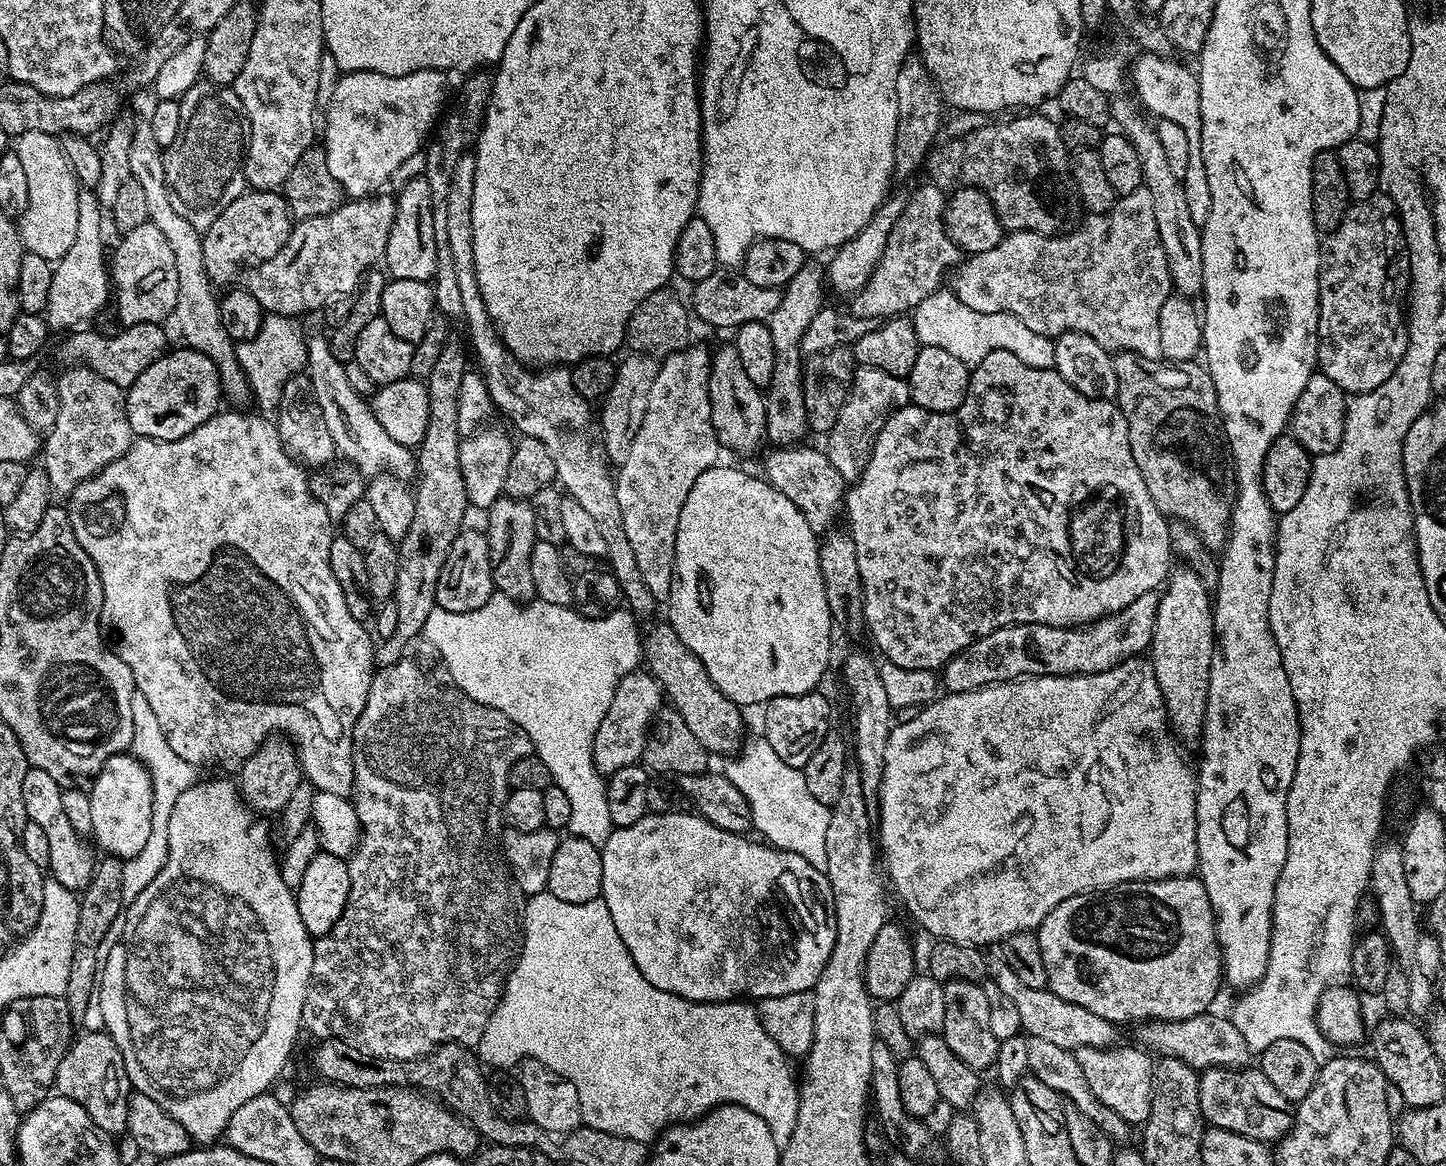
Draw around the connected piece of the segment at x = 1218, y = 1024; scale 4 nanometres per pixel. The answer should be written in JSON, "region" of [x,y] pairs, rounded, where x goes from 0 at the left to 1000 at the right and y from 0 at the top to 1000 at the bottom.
{"region":[[[839,867],[832,868],[824,873],[817,875],[796,875],[792,876],[786,883],[787,890],[793,901],[802,907],[813,907],[820,911],[828,919],[833,916],[858,916],[862,915],[866,907],[862,892],[849,871],[840,870]]]}

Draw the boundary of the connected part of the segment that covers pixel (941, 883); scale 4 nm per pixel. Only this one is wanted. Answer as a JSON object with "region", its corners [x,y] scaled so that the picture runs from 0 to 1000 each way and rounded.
{"region":[[[781,564],[775,567],[770,573],[764,576],[757,576],[753,580],[710,580],[705,583],[696,583],[692,587],[683,587],[681,590],[674,590],[670,593],[656,593],[640,604],[629,617],[625,617],[618,623],[615,630],[615,636],[613,636],[613,654],[610,660],[610,674],[609,675],[609,703],[607,700],[607,731],[610,735],[610,741],[614,744],[613,754],[615,762],[622,768],[624,774],[628,778],[628,782],[645,802],[647,806],[656,806],[663,810],[671,810],[673,811],[681,811],[680,810],[691,810],[698,801],[705,799],[712,799],[719,796],[719,792],[737,770],[748,768],[749,765],[760,765],[765,762],[772,762],[774,758],[784,756],[785,755],[806,755],[813,751],[824,751],[828,744],[828,726],[827,725],[827,673],[828,672],[828,663],[819,653],[816,646],[817,639],[812,630],[812,625],[808,617],[808,610],[805,605],[804,592],[801,588],[801,581],[797,574],[796,565]]]}

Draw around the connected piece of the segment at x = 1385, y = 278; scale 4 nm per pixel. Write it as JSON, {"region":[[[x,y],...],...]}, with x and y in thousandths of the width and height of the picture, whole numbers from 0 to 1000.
{"region":[[[952,166],[944,172],[938,172],[933,174],[931,184],[925,194],[925,197],[918,200],[913,207],[913,225],[913,238],[911,238],[913,272],[911,273],[911,286],[910,287],[911,292],[910,297],[910,310],[912,318],[916,319],[917,324],[921,325],[922,328],[925,328],[925,331],[931,338],[947,336],[953,331],[956,331],[956,328],[959,328],[959,324],[961,324],[961,321],[964,321],[967,310],[970,310],[970,304],[972,304],[972,300],[974,299],[972,254],[975,246],[975,225],[974,224],[974,212],[971,207],[971,195],[968,192],[968,185],[965,183],[965,175],[964,172],[959,166]]]}

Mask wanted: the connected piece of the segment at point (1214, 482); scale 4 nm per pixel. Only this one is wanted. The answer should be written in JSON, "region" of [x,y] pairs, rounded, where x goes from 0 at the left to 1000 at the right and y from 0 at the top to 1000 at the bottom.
{"region":[[[772,302],[769,306],[770,321],[773,324],[771,346],[780,359],[781,386],[798,434],[806,444],[819,446],[828,457],[837,472],[846,471],[849,463],[849,450],[852,448],[852,430],[855,428],[855,410],[848,383],[846,368],[844,362],[842,338],[832,311],[824,309],[806,310],[793,309],[784,302]]]}

